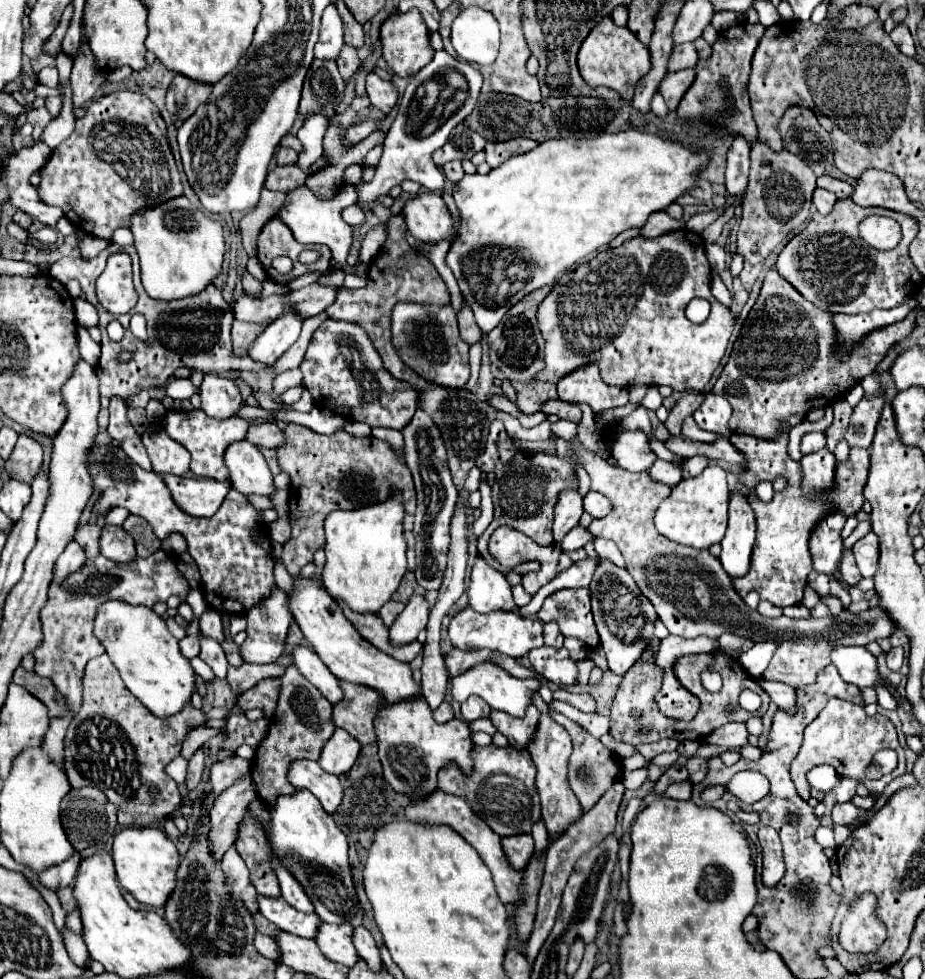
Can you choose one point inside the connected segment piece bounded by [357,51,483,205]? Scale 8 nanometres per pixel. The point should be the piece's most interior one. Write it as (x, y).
(444, 92)

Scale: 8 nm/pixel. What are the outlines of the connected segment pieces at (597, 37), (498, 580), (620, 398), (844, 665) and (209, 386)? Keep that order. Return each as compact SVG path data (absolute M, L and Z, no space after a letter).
M605 17L581 43L577 65L587 85L609 87L617 91L625 101L631 101L637 81L651 69L651 59L649 49L627 27L617 27L611 17Z
M475 555L473 569L469 577L469 605L479 613L489 613L495 609L515 611L517 605L511 597L511 585L505 575L493 569L481 555Z
M595 363L563 375L563 379L557 383L557 393L559 399L567 402L583 399L587 405L591 405L593 411L621 407L629 401L625 387L609 387L603 383L599 367Z
M835 647L831 651L831 663L847 683L857 687L873 687L879 679L877 659L865 647Z
M211 373L205 375L199 387L199 397L201 397L201 409L215 419L233 417L243 403L241 393L231 379L223 379Z

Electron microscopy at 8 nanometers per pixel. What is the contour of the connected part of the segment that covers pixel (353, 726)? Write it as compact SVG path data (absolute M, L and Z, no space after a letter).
M339 679L343 699L333 705L333 725L345 729L359 743L369 745L375 741L373 717L383 707L377 691Z

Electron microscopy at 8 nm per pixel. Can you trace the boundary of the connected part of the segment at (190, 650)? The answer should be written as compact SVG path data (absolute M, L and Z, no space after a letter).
M195 635L195 639L181 639L181 641L179 641L179 649L181 649L181 653L183 653L187 659L199 655L199 639L197 639L197 635Z

